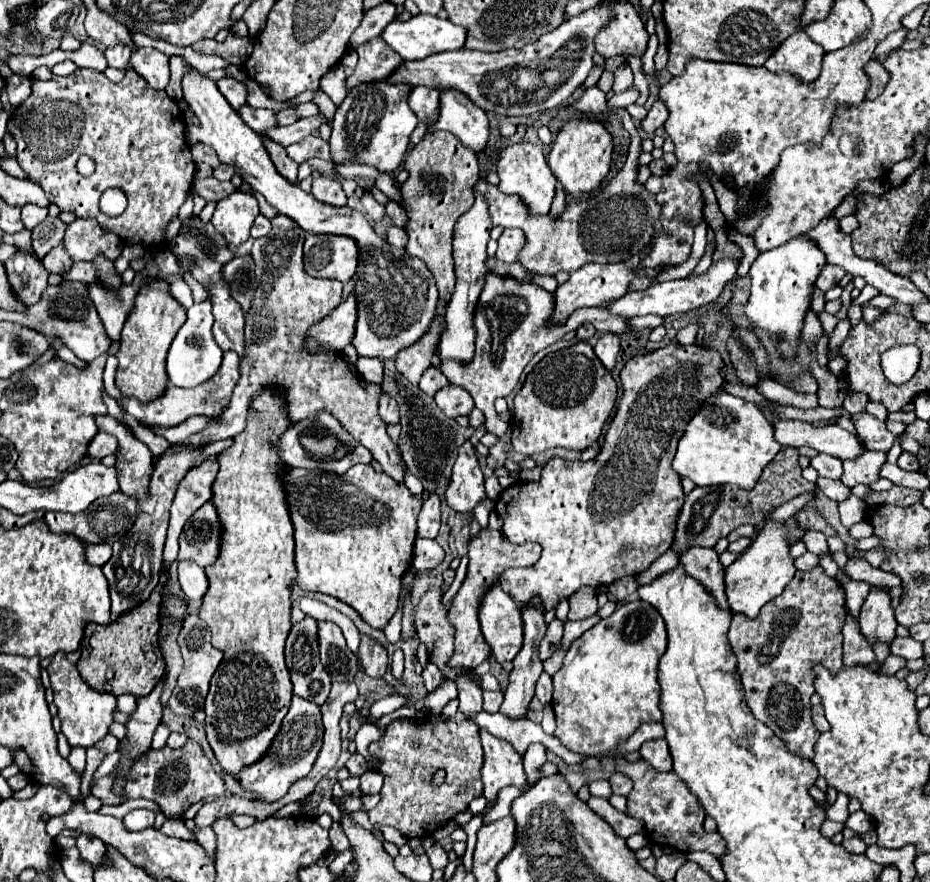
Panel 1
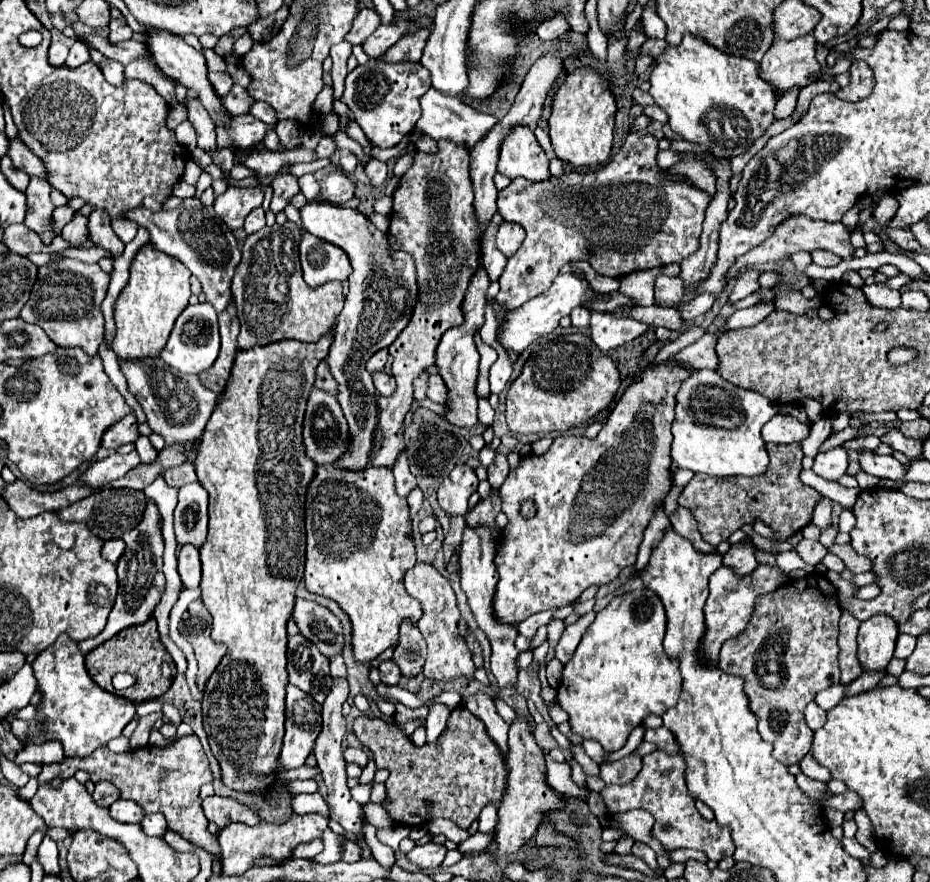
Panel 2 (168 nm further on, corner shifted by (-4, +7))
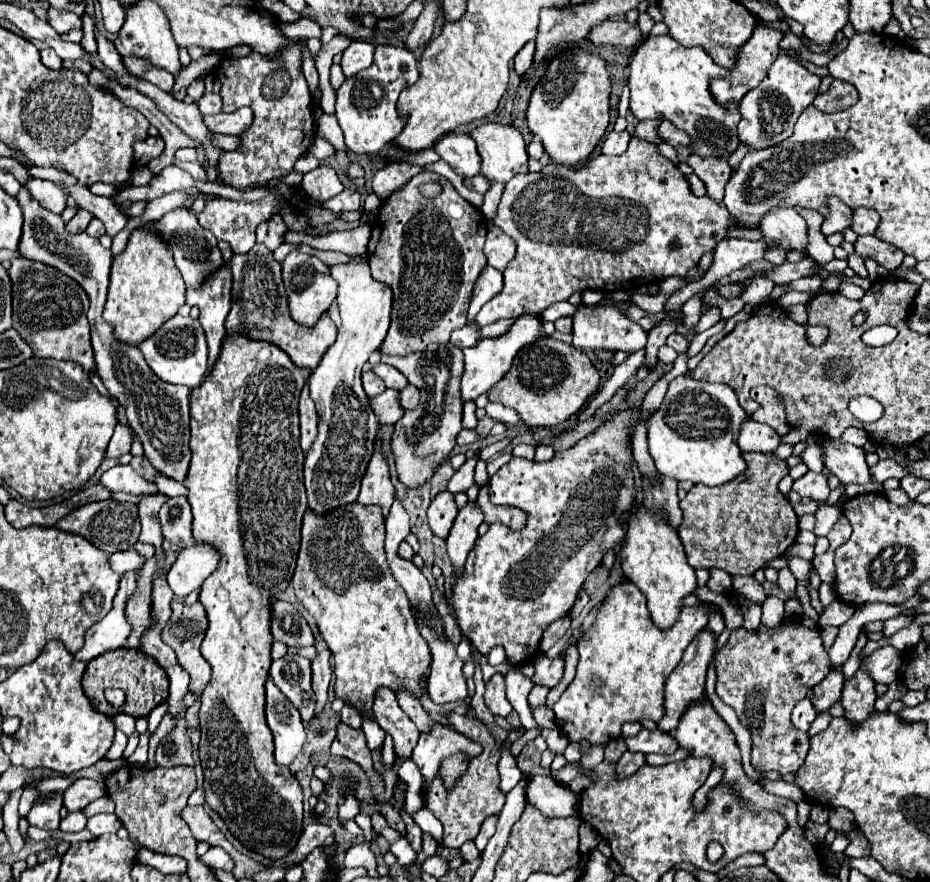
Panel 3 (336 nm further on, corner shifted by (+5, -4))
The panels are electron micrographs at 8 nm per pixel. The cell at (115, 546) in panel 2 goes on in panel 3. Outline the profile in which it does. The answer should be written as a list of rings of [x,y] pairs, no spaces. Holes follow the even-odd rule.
[[[135,550],[115,552],[115,554],[109,556],[111,568],[113,568],[115,572],[119,572],[119,574],[123,574],[123,572],[127,572],[127,570],[135,570],[135,568],[141,566],[143,562],[145,562],[145,558],[143,558],[139,552],[135,552]]]

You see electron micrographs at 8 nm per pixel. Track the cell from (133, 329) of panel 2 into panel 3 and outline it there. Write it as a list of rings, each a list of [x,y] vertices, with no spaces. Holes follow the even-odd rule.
[[[147,228],[131,232],[125,252],[113,258],[109,296],[105,302],[103,318],[113,326],[117,340],[137,346],[155,334],[177,310],[185,304],[185,282],[175,268],[171,252],[165,244]]]

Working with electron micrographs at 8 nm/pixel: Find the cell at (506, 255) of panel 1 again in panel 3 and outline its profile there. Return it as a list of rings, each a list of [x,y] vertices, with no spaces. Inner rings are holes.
[[[493,226],[487,232],[487,242],[485,242],[483,252],[487,256],[489,266],[493,266],[493,268],[497,268],[497,270],[503,272],[507,268],[507,264],[515,256],[515,242],[503,230],[499,230],[497,226]]]

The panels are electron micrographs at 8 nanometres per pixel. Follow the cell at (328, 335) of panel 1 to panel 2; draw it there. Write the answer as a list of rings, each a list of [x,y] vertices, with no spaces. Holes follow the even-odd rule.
[[[330,335],[322,337],[318,343],[302,343],[302,341],[290,341],[290,339],[282,339],[282,341],[274,341],[262,347],[252,347],[246,351],[238,351],[234,365],[232,365],[232,373],[230,379],[226,383],[226,389],[222,393],[222,397],[218,399],[212,417],[206,423],[206,429],[202,433],[202,441],[198,447],[198,457],[194,461],[194,469],[198,475],[198,481],[202,483],[202,487],[208,491],[208,515],[210,515],[210,523],[208,523],[208,537],[204,541],[204,545],[200,547],[200,561],[202,561],[202,603],[206,605],[206,609],[212,613],[212,639],[216,643],[224,643],[226,645],[226,655],[220,661],[220,665],[216,667],[216,671],[212,673],[212,677],[208,679],[208,685],[204,689],[204,699],[202,699],[202,711],[204,711],[204,729],[208,733],[208,743],[210,749],[214,753],[214,757],[220,763],[222,769],[222,783],[230,789],[236,791],[244,791],[250,795],[262,795],[266,793],[274,783],[278,783],[278,773],[282,771],[278,755],[282,749],[282,737],[284,737],[284,695],[286,695],[286,683],[288,683],[288,675],[286,675],[286,623],[292,617],[292,607],[294,607],[294,593],[296,587],[304,575],[304,547],[306,547],[306,535],[304,535],[304,501],[306,501],[306,491],[310,481],[316,475],[316,463],[306,455],[306,447],[302,441],[302,421],[304,421],[304,411],[306,411],[306,403],[308,403],[308,395],[314,387],[314,379],[316,379],[316,367],[322,359],[326,359],[330,349]]]

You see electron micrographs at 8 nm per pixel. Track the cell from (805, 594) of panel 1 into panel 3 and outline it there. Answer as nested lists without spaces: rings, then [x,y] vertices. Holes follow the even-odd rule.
[[[781,622],[781,624],[775,626],[775,628],[767,628],[767,626],[761,624],[757,630],[747,630],[745,626],[731,630],[731,636],[729,636],[727,644],[715,654],[717,696],[737,712],[739,722],[751,732],[751,742],[753,742],[753,746],[751,746],[751,766],[753,766],[755,770],[759,770],[759,772],[765,772],[765,770],[777,770],[777,772],[781,772],[781,774],[785,776],[787,772],[795,772],[795,770],[799,770],[799,766],[805,762],[805,756],[807,756],[807,752],[809,752],[809,740],[799,740],[799,738],[801,738],[801,732],[791,724],[791,712],[793,712],[793,706],[795,706],[801,698],[805,698],[805,696],[809,694],[809,690],[811,690],[815,684],[819,684],[819,682],[827,676],[829,670],[831,670],[831,660],[829,660],[829,656],[827,656],[825,646],[823,646],[823,640],[821,640],[821,628],[819,628],[819,626],[817,626],[817,628],[807,628],[805,624],[785,624],[785,622]]]

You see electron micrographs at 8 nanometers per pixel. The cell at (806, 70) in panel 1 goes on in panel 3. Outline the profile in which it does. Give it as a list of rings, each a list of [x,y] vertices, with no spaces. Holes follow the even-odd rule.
[[[779,54],[779,58],[769,68],[763,82],[757,88],[749,90],[739,102],[741,114],[743,114],[743,120],[739,122],[739,128],[737,128],[739,140],[743,144],[749,144],[753,150],[761,150],[789,138],[793,134],[793,126],[799,114],[803,112],[803,108],[807,108],[819,94],[819,84],[821,84],[819,76],[811,74],[797,60],[785,54]]]

